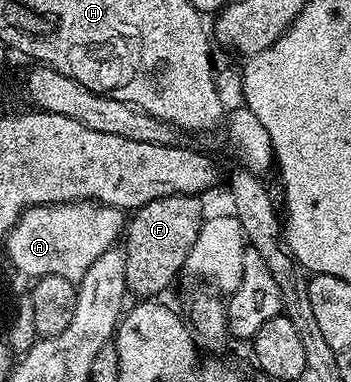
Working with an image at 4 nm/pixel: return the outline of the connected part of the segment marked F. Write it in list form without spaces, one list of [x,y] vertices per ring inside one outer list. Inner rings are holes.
[[[170,194],[140,206],[130,215],[125,230],[125,280],[132,295],[154,299],[170,288],[179,273],[184,273],[189,252],[197,244],[197,232],[201,232],[205,221],[203,200],[194,194]]]

